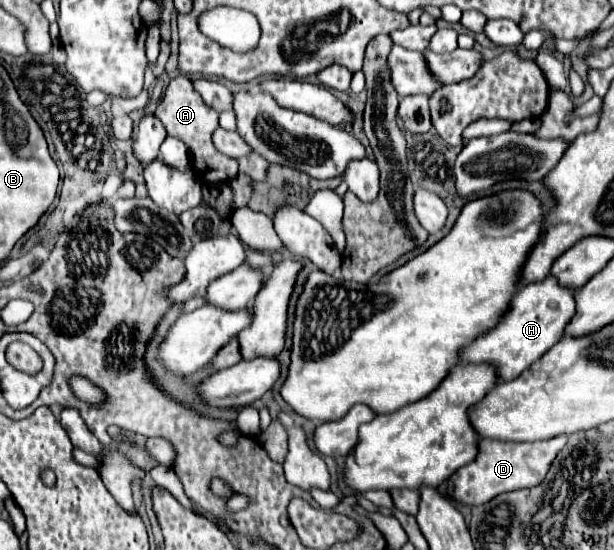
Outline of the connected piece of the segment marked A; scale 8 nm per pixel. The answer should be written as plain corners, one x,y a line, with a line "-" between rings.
178,75
170,81
162,101
156,107
154,113
162,125
166,127
170,137
180,139
192,153
192,169
196,173
206,173
206,175
198,175
198,179
206,185
220,185
226,181
232,181
238,175
238,161
230,159
226,155
222,155
214,143
212,143
212,133
218,129
218,113
214,109
210,109
202,97
196,93
196,89
192,87
192,81
184,75

